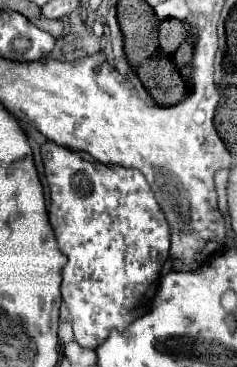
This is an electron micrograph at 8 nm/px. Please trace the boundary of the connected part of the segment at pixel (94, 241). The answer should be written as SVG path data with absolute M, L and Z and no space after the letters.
M51 141L41 147L41 155L51 187L49 221L53 225L61 253L65 253L69 259L63 269L61 297L71 313L75 341L81 347L95 349L109 339L113 329L123 333L129 323L151 309L159 287L159 273L169 257L171 229L165 221L165 215L161 213L153 189L141 171L83 159L79 153Z

